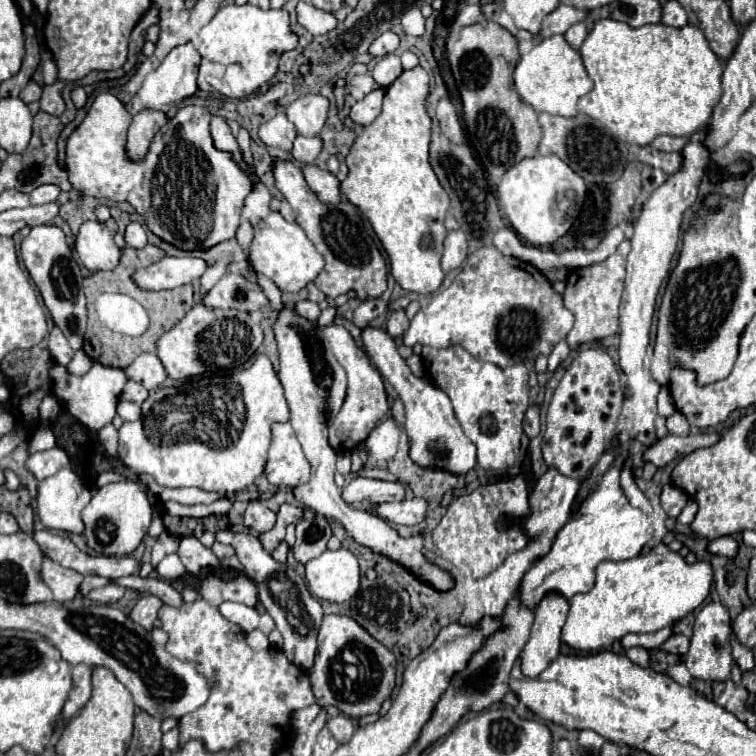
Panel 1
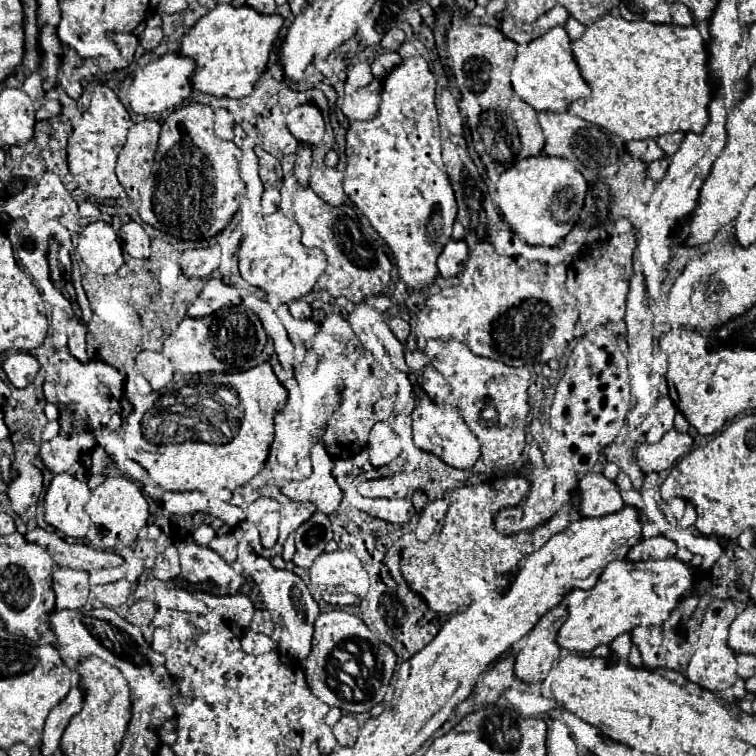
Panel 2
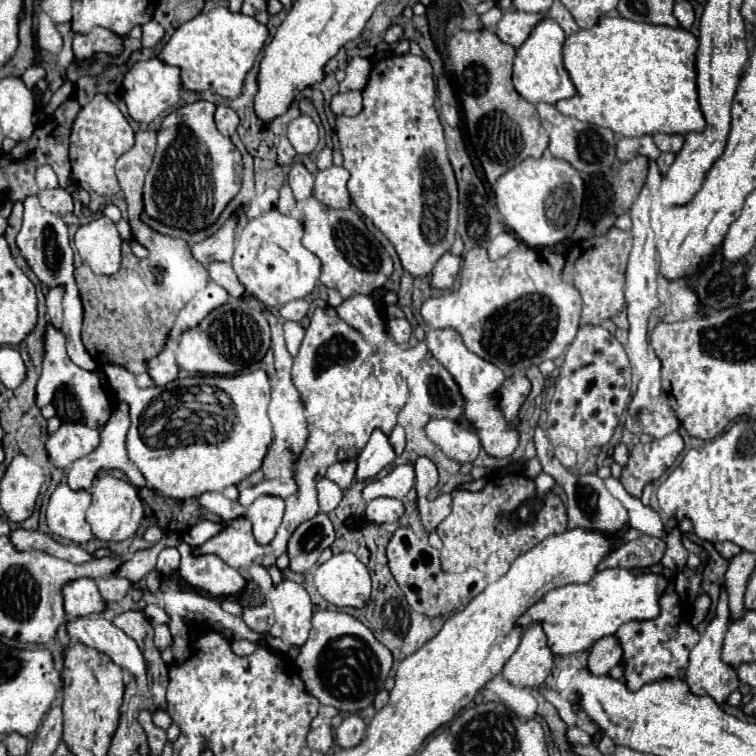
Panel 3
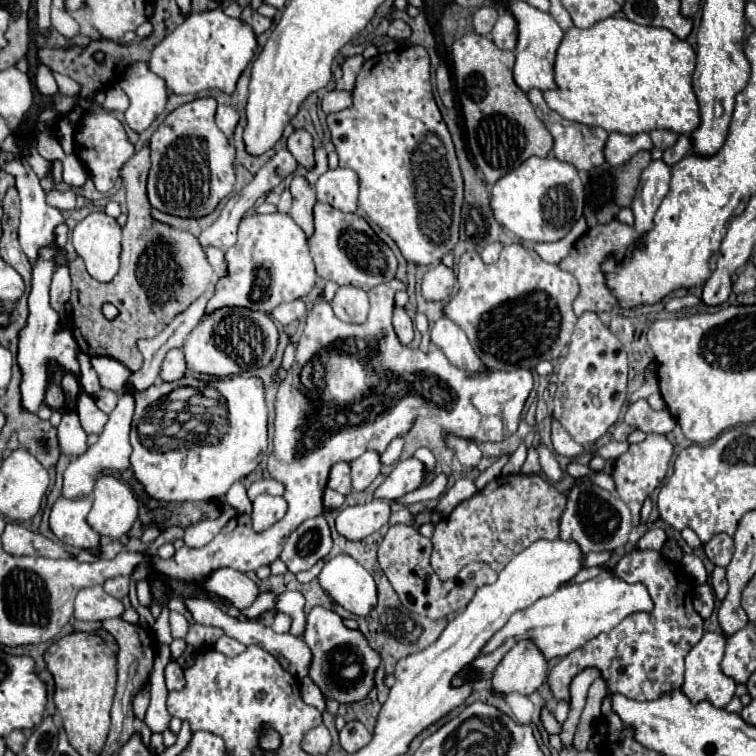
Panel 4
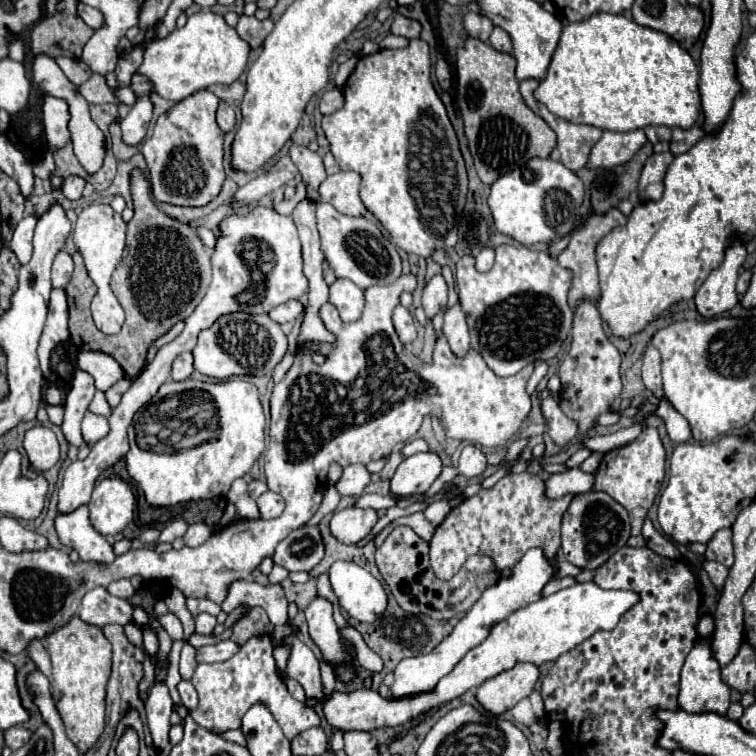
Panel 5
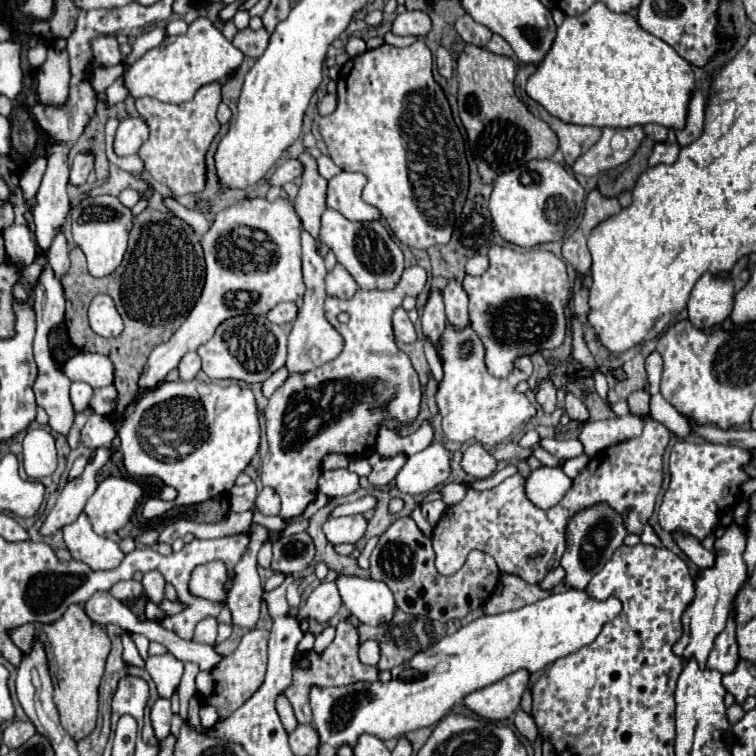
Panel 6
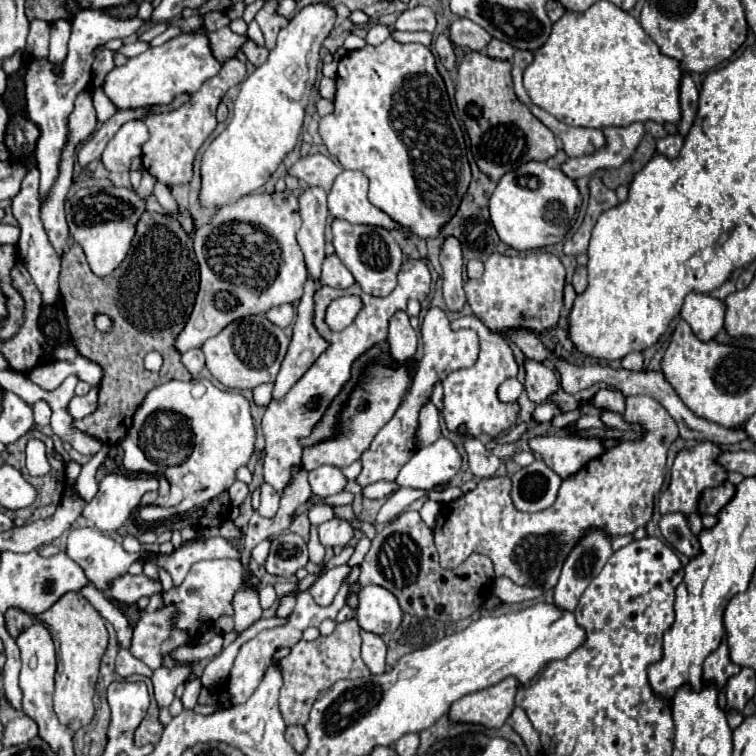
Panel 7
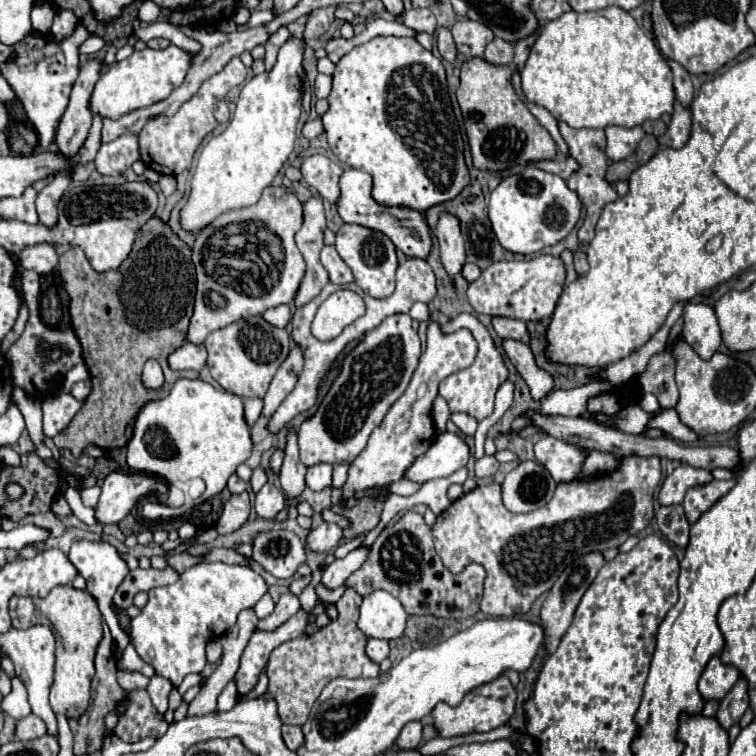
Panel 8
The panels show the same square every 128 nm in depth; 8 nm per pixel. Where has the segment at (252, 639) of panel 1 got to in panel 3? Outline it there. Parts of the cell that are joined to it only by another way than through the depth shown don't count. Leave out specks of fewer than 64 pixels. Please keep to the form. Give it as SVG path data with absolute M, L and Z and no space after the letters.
M234 640L230 642L230 646L232 646L232 652L236 652L238 656L246 656L246 654L252 654L260 644L252 644L248 640Z

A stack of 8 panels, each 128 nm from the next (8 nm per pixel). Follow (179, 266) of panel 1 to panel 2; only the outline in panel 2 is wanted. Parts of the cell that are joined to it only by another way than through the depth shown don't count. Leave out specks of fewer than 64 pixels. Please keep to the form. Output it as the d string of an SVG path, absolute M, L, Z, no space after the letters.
M214 244L208 248L188 248L180 256L180 264L186 276L208 278L220 266L220 246Z

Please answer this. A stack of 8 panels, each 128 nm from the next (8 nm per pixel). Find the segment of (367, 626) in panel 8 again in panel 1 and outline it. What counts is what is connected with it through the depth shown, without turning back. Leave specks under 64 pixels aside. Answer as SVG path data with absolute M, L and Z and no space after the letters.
M346 548L326 550L306 564L306 582L320 600L348 602L360 588L358 558Z

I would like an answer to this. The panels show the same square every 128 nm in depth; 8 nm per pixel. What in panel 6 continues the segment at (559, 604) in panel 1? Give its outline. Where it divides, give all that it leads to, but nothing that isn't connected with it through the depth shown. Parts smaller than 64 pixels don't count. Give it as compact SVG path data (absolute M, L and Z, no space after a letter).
M524 670L508 674L506 678L468 694L464 698L464 706L486 720L506 720L520 706L528 678L530 674Z

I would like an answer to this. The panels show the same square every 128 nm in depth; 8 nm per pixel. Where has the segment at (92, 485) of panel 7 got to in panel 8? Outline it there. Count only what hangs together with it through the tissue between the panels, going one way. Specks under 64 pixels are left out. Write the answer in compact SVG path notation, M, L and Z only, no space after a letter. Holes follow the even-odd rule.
M20 388L14 390L12 398L16 400L16 406L20 408L24 420L26 420L26 430L34 442L34 452L40 458L50 458L52 452L44 446L44 432L42 432L42 410L40 410L40 402L24 392L20 392ZM94 486L94 488L86 488L86 490L82 490L82 502L84 502L84 506L94 508L94 506L98 504L98 496L100 496L100 486Z

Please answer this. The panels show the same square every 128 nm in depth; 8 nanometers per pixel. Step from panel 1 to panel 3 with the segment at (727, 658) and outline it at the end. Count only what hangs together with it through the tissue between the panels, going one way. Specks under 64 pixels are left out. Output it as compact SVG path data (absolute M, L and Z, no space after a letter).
M722 586L720 588L720 598L718 598L718 608L716 608L716 618L708 624L706 632L702 634L700 642L690 650L690 662L686 668L686 682L690 686L690 692L694 696L712 696L718 704L724 704L726 698L740 686L740 682L736 682L738 674L732 666L724 664L720 660L720 652L722 652L722 640L724 634L728 630L730 624L730 612L728 612L728 592Z

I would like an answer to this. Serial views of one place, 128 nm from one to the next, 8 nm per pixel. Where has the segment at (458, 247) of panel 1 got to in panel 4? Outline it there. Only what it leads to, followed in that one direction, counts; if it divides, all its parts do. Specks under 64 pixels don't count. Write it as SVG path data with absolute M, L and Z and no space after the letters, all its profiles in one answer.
M438 264L434 268L430 268L424 274L422 280L422 296L428 302L442 302L450 296L452 288L454 288L454 272L450 268L446 268L444 264Z

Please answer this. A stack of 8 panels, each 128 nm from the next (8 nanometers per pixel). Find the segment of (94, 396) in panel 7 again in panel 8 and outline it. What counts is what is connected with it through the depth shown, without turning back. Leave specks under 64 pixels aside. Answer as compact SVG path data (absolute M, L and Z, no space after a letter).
M56 392L56 396L50 396L48 400L44 400L42 402L44 436L54 438L62 430L66 430L70 420L80 408L82 408L82 402L66 392Z

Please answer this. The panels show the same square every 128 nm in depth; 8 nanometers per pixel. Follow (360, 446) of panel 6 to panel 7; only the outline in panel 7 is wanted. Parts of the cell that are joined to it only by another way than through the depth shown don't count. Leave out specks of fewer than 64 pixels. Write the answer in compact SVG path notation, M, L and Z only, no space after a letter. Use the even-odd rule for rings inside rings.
M418 258L418 260L406 260L398 272L398 286L386 296L386 298L374 298L362 292L358 284L352 284L346 290L336 290L330 286L320 286L314 294L314 326L318 334L330 344L328 350L324 350L318 360L308 368L308 372L288 390L288 394L282 400L270 402L266 406L266 414L262 418L262 432L266 438L266 458L264 458L264 482L274 486L274 490L282 495L284 486L290 480L290 468L300 466L300 456L302 456L302 446L296 444L298 438L308 436L312 426L322 418L324 410L332 402L332 398L340 392L342 384L350 378L350 366L352 362L366 352L374 342L386 340L388 332L388 320L394 316L398 310L406 310L406 302L412 298L412 294L430 294L430 272L428 266ZM342 294L356 294L364 300L364 310L356 316L356 320L344 328L342 332L332 332L328 330L324 322L324 312L326 306L342 296Z

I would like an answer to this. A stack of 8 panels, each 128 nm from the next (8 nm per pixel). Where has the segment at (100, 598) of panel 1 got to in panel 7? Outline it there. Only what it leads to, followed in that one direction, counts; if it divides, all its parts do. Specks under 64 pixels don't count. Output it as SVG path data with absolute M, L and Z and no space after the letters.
M124 574L124 576L120 576L120 580L116 580L116 584L112 584L110 598L118 600L122 604L136 604L138 598L152 596L156 592L162 592L160 580L152 580L144 574L138 574L138 576Z

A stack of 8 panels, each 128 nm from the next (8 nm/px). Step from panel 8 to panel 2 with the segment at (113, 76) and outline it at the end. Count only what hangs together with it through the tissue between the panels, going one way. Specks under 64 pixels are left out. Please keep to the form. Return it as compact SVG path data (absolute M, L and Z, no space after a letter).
M216 4L178 40L178 54L194 60L194 72L190 76L192 88L214 96L244 98L264 70L280 26L282 18L278 14L262 16L248 6L234 8L230 4Z

